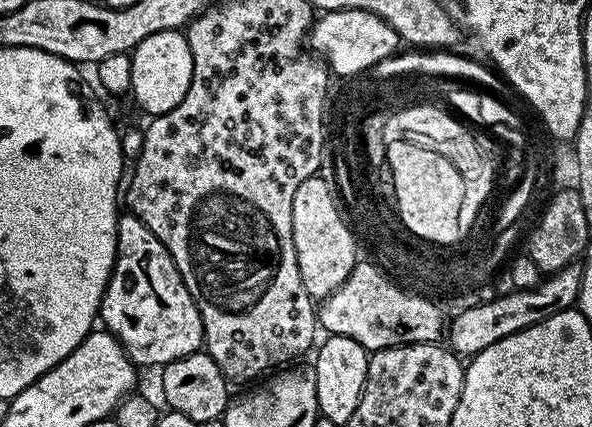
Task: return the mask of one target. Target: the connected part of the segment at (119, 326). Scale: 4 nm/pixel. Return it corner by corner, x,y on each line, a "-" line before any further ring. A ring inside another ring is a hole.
132,214
118,218
118,253
106,292
102,296
100,320
105,331
111,332
126,349
135,365
165,366
173,360
199,351
203,347
202,315
188,290
172,254

